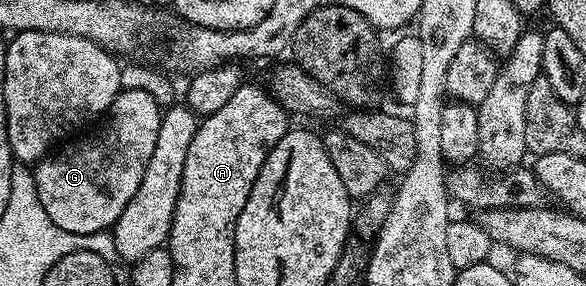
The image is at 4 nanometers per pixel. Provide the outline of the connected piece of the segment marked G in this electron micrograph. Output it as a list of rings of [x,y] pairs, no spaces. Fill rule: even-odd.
[[[123,87],[110,107],[110,121],[102,132],[102,140],[90,140],[79,148],[66,148],[63,152],[55,151],[37,161],[33,174],[40,206],[44,206],[48,218],[52,218],[60,230],[68,230],[68,234],[96,234],[113,229],[120,214],[124,214],[124,206],[132,202],[132,194],[140,190],[140,178],[144,178],[144,170],[148,170],[148,158],[152,158],[152,150],[156,150],[162,113],[163,109],[156,98],[148,94],[146,89]]]

